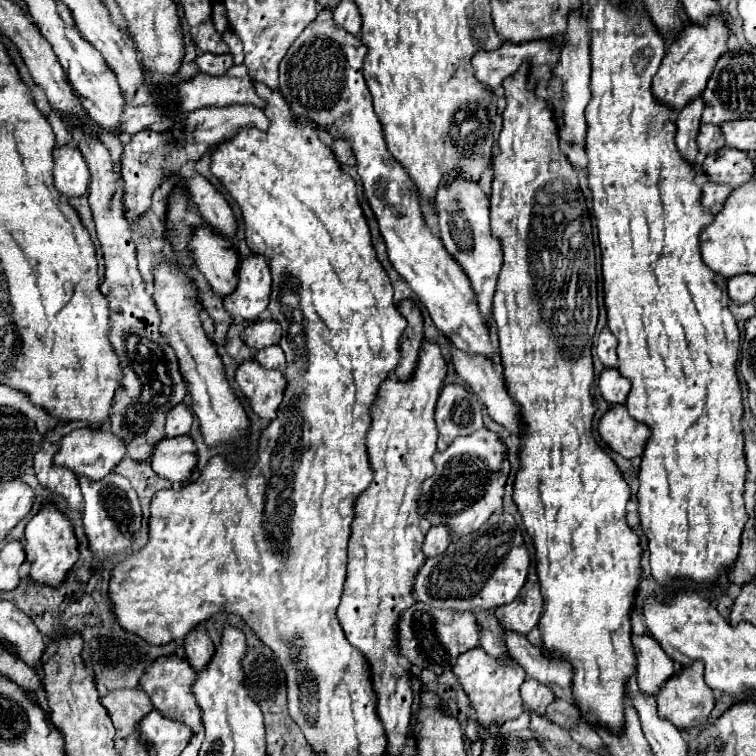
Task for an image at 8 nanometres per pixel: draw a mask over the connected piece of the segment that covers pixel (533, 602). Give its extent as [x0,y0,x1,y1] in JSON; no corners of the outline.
[494,582,542,634]

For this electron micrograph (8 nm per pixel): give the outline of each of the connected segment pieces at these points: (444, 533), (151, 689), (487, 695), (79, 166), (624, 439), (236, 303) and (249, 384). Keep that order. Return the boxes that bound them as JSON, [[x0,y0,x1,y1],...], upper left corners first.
[[422,526,450,558],[140,656,202,736],[452,646,526,726],[54,146,90,196],[598,404,650,458],[222,256,272,320],[236,358,286,422]]

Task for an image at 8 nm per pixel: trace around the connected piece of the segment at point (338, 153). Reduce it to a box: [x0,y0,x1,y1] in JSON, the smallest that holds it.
[332,140,356,166]

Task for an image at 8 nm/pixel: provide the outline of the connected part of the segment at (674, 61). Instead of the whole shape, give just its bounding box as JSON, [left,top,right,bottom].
[652,18,728,114]

